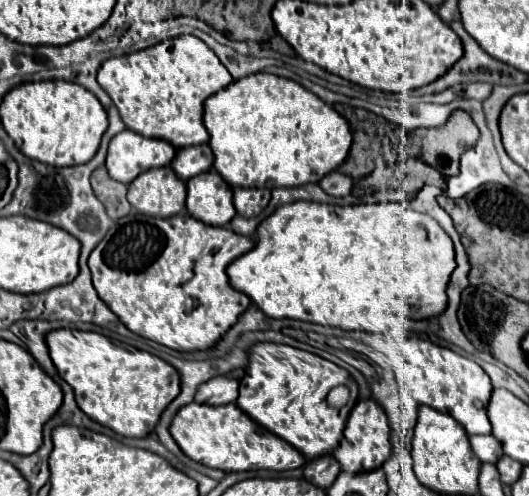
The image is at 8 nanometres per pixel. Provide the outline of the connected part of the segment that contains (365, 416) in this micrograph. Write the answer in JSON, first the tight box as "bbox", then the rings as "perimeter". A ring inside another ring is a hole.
{"bbox":[334,399,392,473],"perimeter":[[[372,399],[360,401],[348,417],[348,423],[346,423],[346,429],[344,429],[344,439],[338,447],[338,451],[334,451],[334,457],[342,465],[342,471],[362,473],[362,471],[380,469],[382,463],[390,457],[390,451],[392,451],[390,423],[388,423],[386,413]]]}

